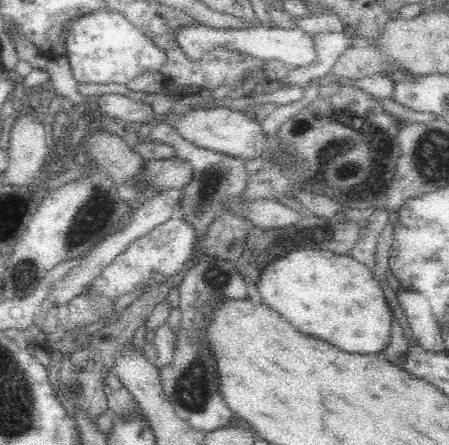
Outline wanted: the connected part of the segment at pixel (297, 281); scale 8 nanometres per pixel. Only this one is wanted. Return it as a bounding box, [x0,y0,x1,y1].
[255,248,393,355]

